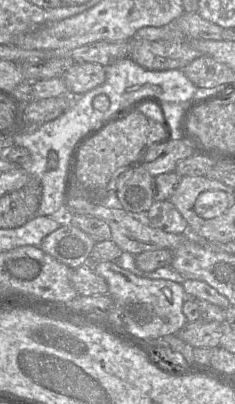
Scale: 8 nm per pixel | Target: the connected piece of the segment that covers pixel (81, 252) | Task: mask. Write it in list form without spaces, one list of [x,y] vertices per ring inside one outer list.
[[[64,224],[46,236],[40,247],[71,269],[89,262],[90,253],[96,242],[79,228]]]

